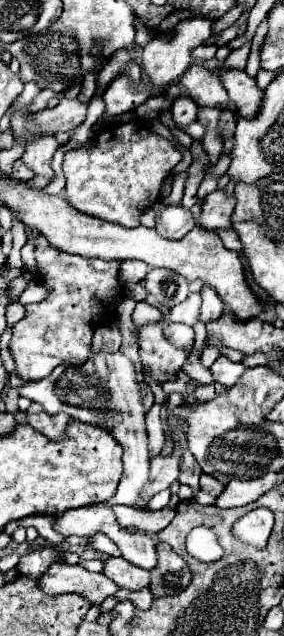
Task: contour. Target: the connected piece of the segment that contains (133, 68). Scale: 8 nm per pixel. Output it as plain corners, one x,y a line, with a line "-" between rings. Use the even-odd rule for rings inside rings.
119,50
105,62
103,70
97,76
97,88
103,90
117,74
127,74
133,82
141,80
141,66
133,60
133,54
129,50

